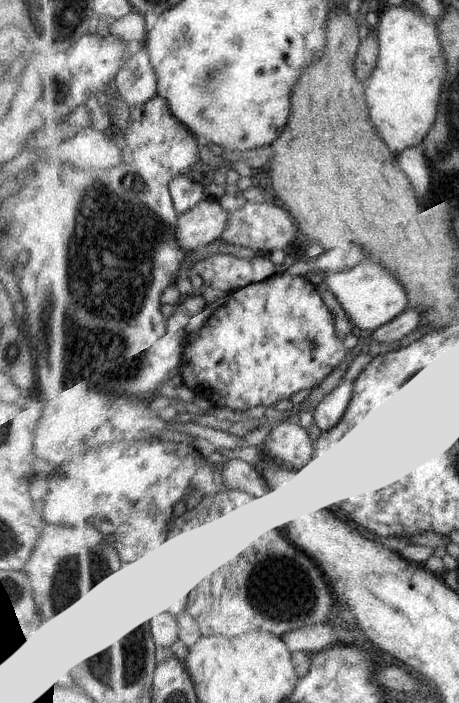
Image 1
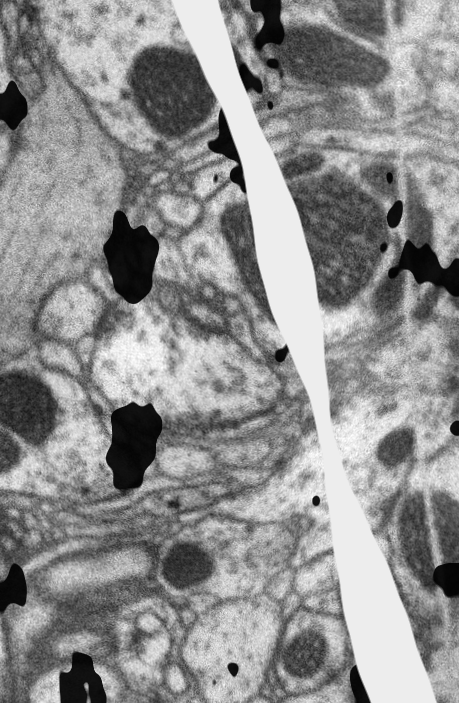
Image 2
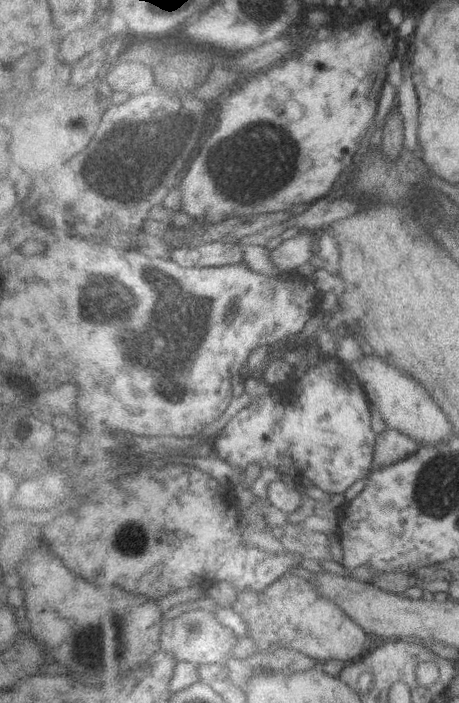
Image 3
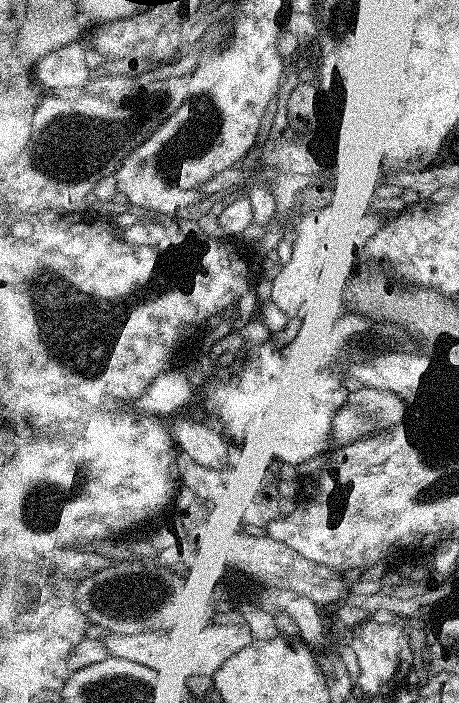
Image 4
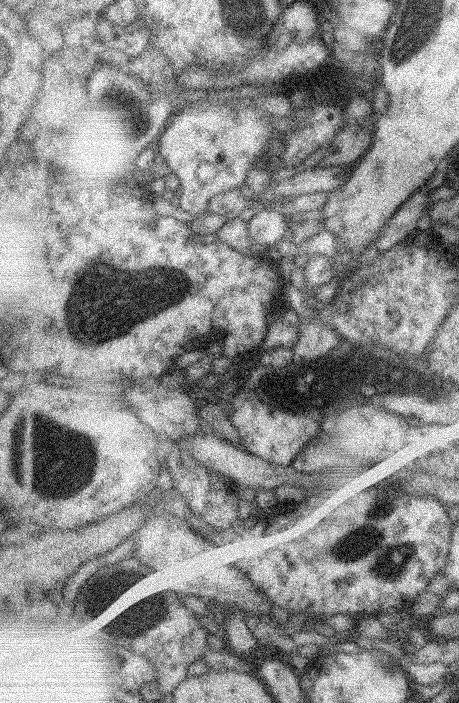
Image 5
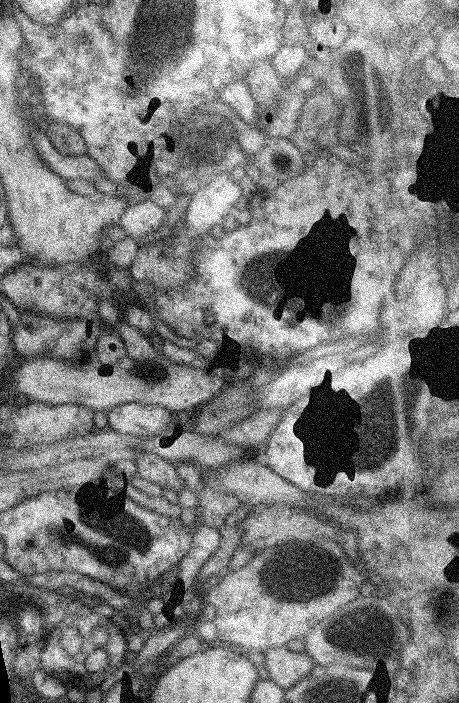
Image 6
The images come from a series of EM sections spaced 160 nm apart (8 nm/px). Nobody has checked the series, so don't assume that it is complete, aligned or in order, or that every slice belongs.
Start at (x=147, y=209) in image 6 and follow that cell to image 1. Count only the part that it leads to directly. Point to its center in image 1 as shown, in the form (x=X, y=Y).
(x=205, y=225)

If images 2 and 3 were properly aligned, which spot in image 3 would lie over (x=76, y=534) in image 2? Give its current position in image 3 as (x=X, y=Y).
(x=420, y=582)

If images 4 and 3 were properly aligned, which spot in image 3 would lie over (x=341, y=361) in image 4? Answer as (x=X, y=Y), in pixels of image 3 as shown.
(x=379, y=408)

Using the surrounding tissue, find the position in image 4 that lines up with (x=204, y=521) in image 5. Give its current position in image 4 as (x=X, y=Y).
(x=244, y=523)

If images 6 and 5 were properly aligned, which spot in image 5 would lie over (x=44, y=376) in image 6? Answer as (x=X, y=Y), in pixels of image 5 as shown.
(x=384, y=394)

